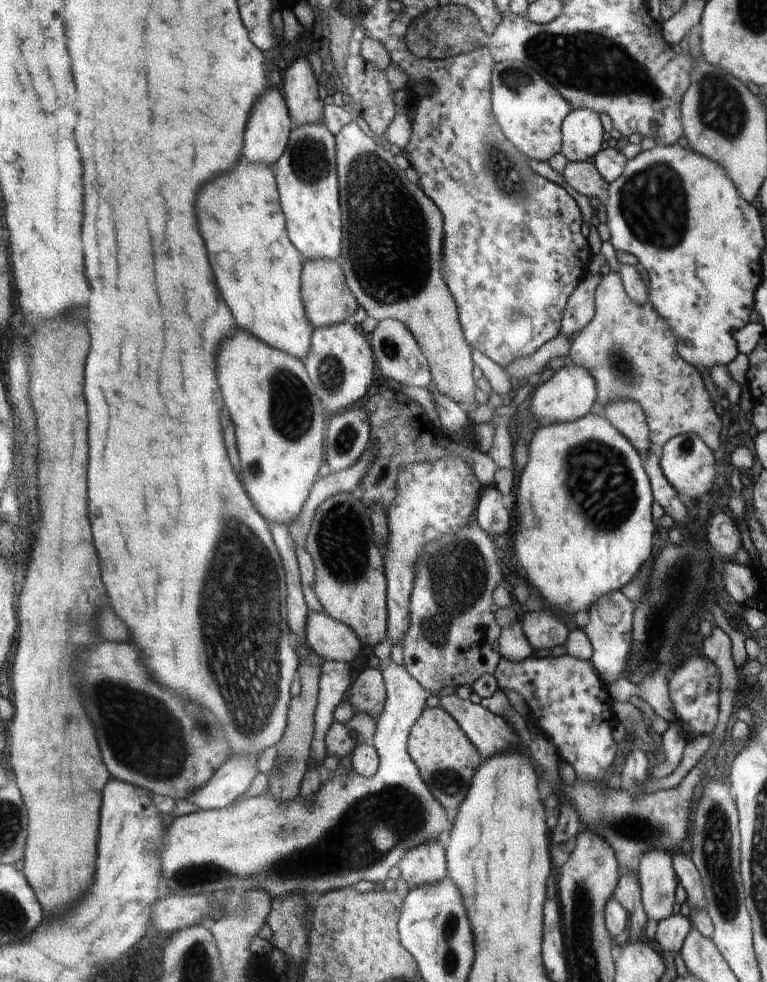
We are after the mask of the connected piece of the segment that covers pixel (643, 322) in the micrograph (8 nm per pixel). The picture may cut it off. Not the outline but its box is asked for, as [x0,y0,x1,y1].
[567,271,722,452]

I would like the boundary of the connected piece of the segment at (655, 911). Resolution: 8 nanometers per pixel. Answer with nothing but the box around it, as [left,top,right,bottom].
[638,850,678,923]

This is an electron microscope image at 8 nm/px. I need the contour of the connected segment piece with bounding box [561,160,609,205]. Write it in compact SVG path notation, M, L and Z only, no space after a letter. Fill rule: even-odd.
M568 161L561 175L564 176L567 186L579 195L584 195L586 198L596 197L601 204L606 204L609 184L602 178L593 162Z

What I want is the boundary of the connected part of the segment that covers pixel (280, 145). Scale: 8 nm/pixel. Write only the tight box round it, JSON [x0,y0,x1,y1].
[242,90,290,166]

